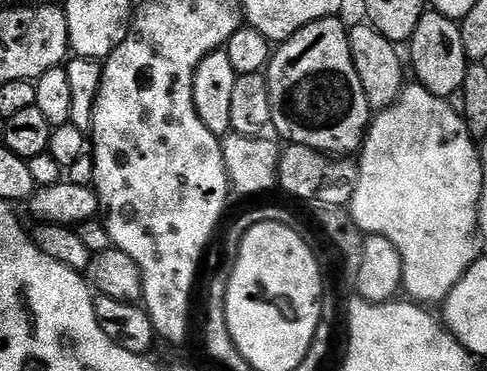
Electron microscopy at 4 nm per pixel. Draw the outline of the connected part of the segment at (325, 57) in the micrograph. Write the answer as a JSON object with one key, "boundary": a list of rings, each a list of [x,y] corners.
{"boundary":[[[321,18],[297,30],[273,51],[264,73],[270,89],[271,127],[284,141],[331,156],[352,156],[365,141],[372,111],[352,60],[347,23],[340,19]]]}

